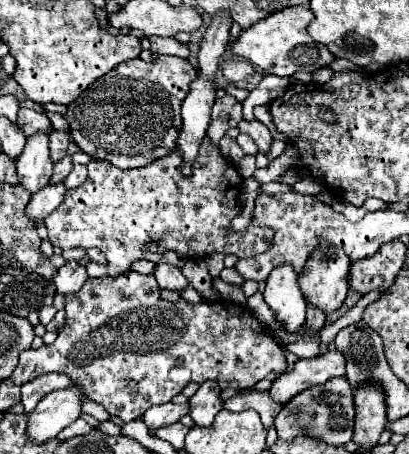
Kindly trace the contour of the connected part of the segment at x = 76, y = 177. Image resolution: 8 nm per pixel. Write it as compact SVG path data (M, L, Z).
M74 165L72 171L68 173L68 177L62 181L66 189L76 189L86 181L88 173L86 173L86 165Z

